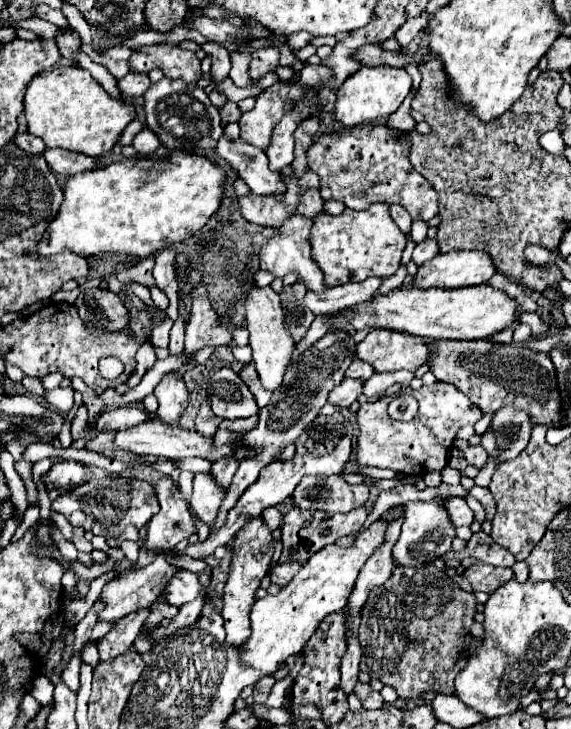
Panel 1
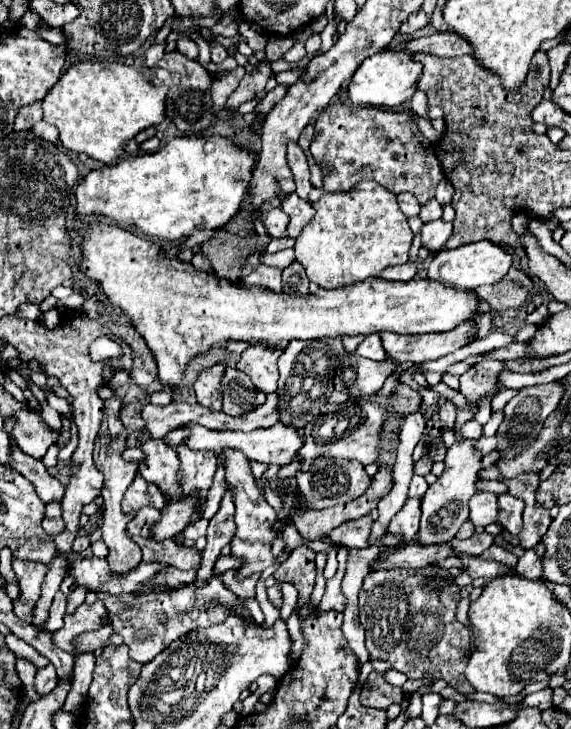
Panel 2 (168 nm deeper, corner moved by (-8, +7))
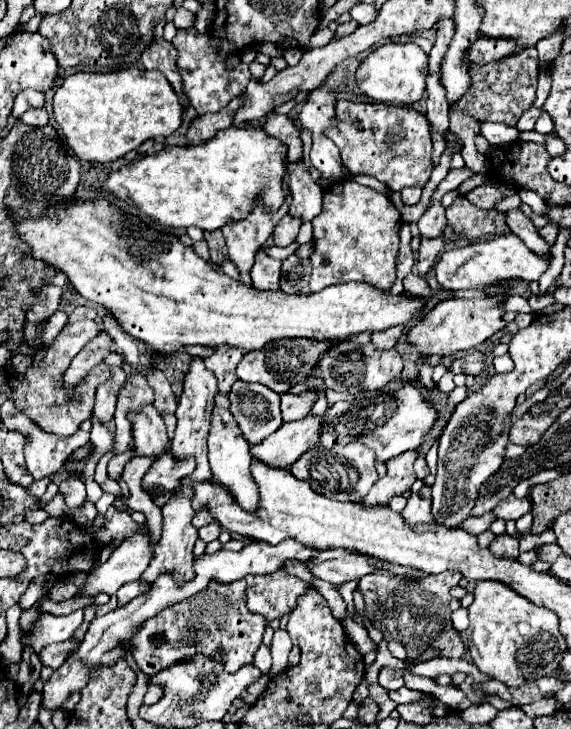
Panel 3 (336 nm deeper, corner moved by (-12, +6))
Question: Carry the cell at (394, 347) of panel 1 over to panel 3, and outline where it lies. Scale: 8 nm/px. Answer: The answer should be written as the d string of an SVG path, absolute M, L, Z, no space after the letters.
M496 293L484 299L468 299L468 301L442 301L434 309L428 311L414 327L408 329L408 341L426 355L452 355L458 351L468 351L484 343L496 331L506 329L502 303L508 299L506 293Z

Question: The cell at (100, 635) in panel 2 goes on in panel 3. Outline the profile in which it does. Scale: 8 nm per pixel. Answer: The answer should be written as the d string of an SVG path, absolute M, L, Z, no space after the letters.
M68 639L68 641L64 641L64 643L54 643L54 645L50 645L48 649L40 651L38 657L40 657L42 665L56 669L58 665L64 663L64 659L66 659L66 657L72 653L72 649L78 647L78 645L80 645L80 641L76 641L76 639Z

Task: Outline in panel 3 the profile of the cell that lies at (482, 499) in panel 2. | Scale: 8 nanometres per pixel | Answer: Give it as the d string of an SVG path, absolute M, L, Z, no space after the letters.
M510 495L510 497L506 497L506 499L502 499L498 505L496 505L496 509L494 509L494 515L498 517L498 519L520 519L522 515L526 515L528 511L530 511L530 507L532 507L532 503L530 503L530 499L528 497L524 497L524 499L518 499L518 497L514 497L514 495Z

